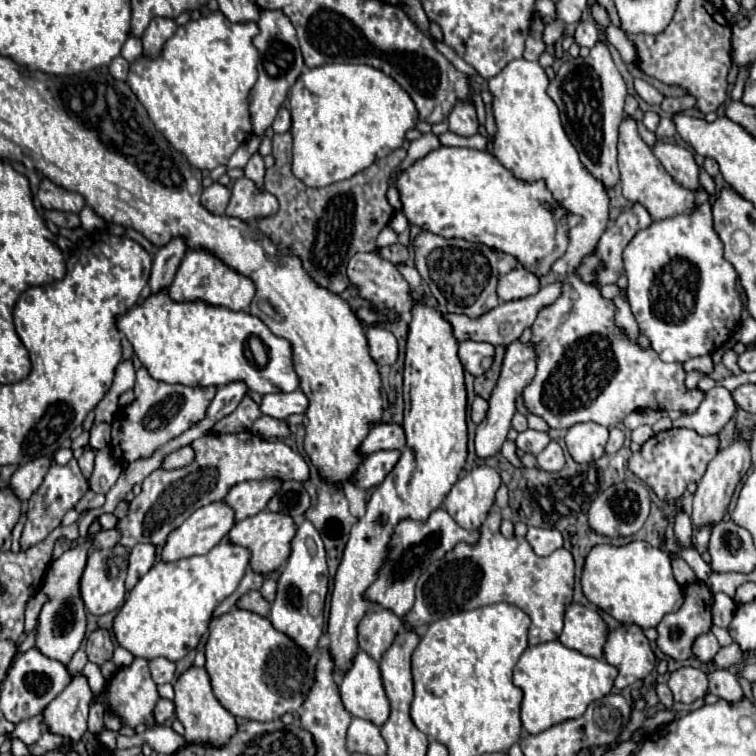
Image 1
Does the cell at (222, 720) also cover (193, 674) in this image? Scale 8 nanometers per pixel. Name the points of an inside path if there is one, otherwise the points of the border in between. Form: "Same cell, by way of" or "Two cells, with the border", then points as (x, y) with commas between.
Same cell, by way of (203, 708)

